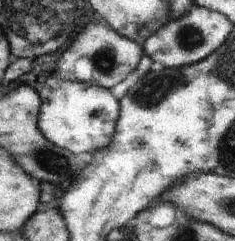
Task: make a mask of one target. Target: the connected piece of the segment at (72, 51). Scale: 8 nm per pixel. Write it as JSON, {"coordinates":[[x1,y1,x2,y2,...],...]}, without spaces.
{"coordinates":[[89,22,87,28,81,32,75,41,57,59,55,78,81,81,110,89,133,72,143,57,142,46,121,36,109,27,107,23]]}

